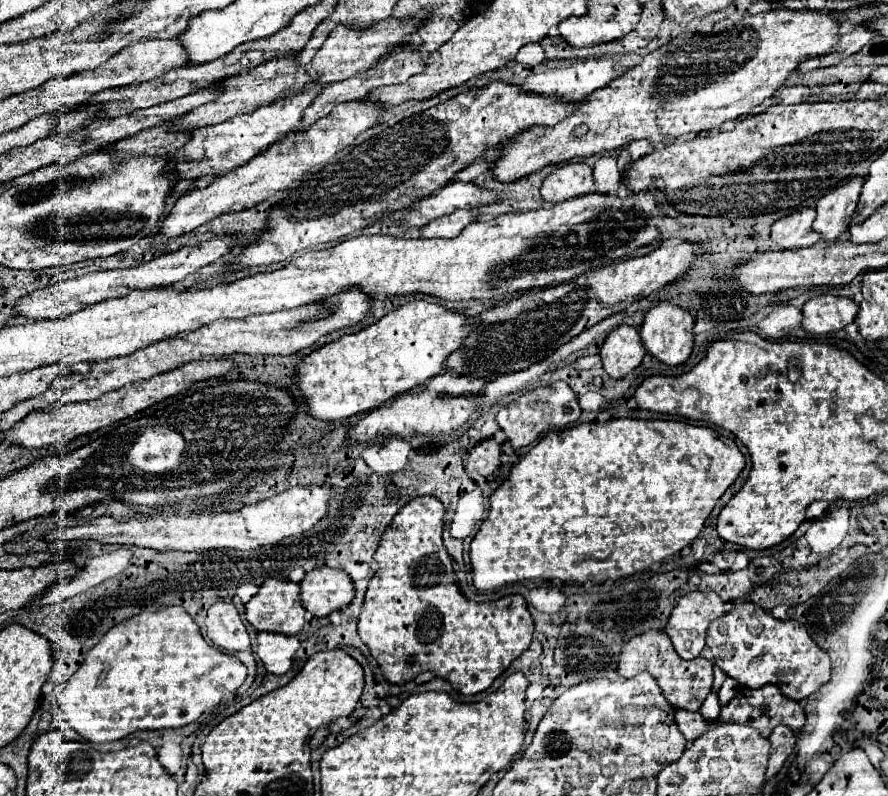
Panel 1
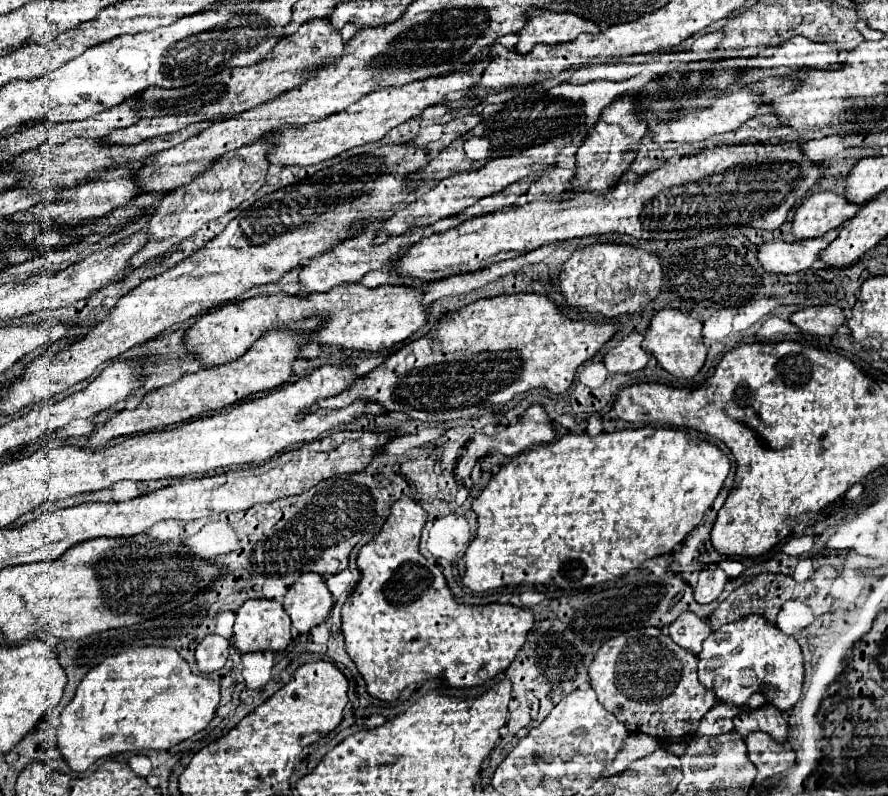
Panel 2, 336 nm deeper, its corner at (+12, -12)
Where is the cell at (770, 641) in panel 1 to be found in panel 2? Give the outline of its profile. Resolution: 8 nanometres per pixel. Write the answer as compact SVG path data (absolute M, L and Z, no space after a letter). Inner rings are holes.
M751 614L731 624L725 624L711 632L711 636L703 642L703 650L699 652L699 680L707 688L711 688L719 700L727 704L745 704L753 694L763 694L765 700L777 706L781 712L793 708L801 696L803 684L803 656L795 638L783 634L775 624L767 622L761 614Z

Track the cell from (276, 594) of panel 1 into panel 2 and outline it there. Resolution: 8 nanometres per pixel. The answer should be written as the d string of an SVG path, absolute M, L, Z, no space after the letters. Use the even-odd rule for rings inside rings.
M247 600L241 610L237 612L237 620L233 626L233 646L245 654L245 652L259 652L259 650L271 650L279 652L285 650L287 644L291 642L291 618L283 610L283 606L275 600Z

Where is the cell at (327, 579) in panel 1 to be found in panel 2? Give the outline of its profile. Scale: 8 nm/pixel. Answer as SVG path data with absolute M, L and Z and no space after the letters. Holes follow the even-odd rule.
M303 574L285 594L283 608L291 616L293 628L301 634L325 622L333 606L331 592L319 574Z

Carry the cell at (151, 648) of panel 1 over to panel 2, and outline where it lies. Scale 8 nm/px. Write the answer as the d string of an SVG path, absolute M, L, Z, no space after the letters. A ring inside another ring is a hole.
M129 648L105 658L81 682L75 698L61 712L57 748L67 766L85 772L95 760L153 748L169 750L207 728L219 704L219 684L195 676L173 648Z

